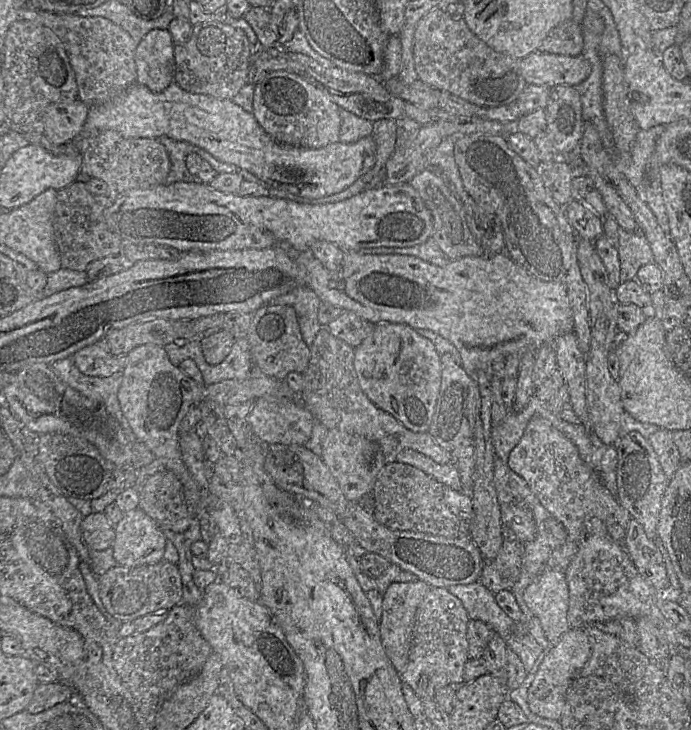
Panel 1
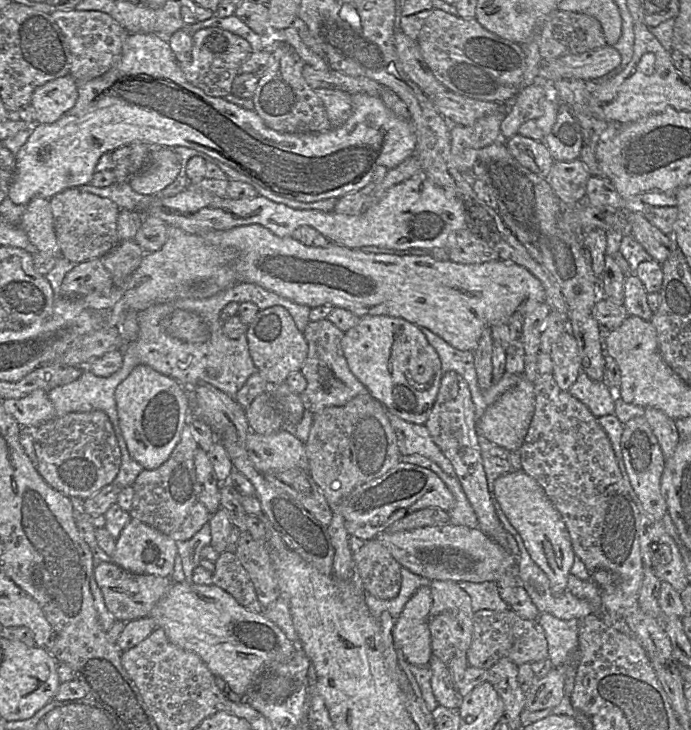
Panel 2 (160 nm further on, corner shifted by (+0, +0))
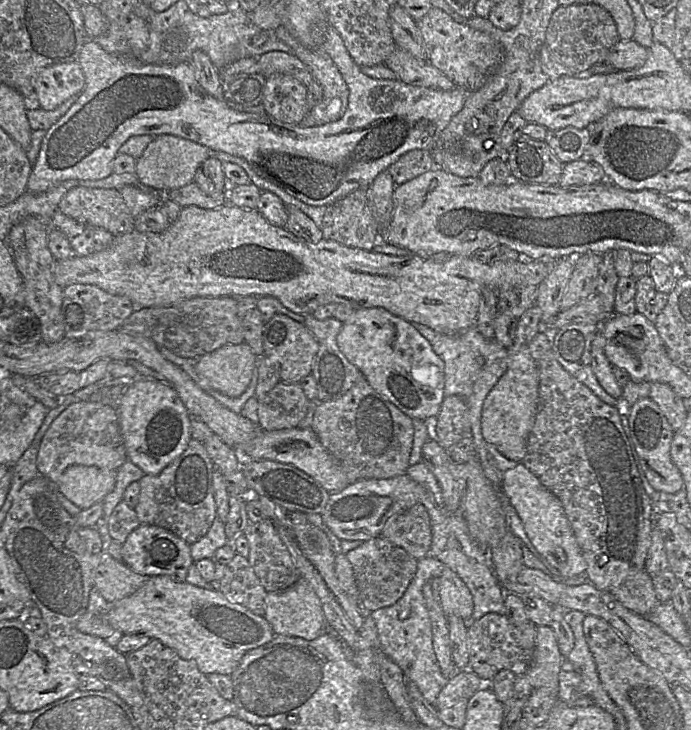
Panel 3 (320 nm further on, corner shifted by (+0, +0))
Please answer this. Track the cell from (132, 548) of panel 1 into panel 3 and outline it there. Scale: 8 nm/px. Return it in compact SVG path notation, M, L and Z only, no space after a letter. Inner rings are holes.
M149 524L134 529L122 545L122 562L133 572L143 576L167 575L175 582L186 582L189 568L194 564L190 545L172 532Z

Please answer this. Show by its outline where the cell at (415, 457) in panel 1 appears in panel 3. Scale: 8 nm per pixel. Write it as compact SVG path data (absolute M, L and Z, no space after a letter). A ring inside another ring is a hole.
M418 462L408 465L406 474L425 488L421 504L429 514L432 533L428 556L437 558L445 566L453 570L463 580L471 593L473 612L469 621L479 619L489 612L505 615L504 595L506 592L495 577L486 551L471 538L461 512L449 513L444 509L439 482L424 463Z

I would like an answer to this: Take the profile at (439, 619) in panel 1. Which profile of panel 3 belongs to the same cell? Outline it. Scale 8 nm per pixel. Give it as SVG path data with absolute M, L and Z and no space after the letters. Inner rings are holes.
M447 566L438 580L440 601L445 615L455 615L469 622L473 612L473 600L466 584Z

